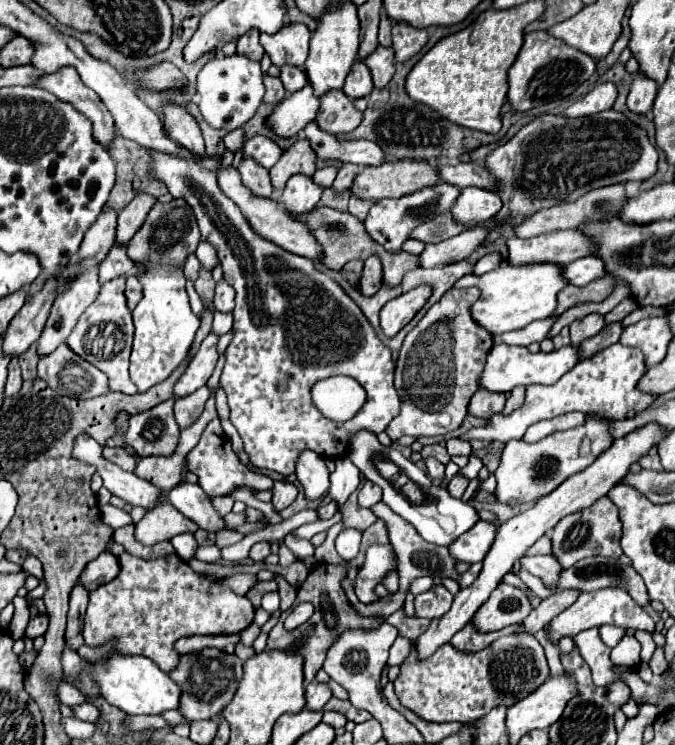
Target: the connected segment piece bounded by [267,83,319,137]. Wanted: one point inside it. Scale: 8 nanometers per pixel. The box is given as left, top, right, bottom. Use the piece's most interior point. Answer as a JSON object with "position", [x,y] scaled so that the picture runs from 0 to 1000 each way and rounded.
{"position":[431,154]}

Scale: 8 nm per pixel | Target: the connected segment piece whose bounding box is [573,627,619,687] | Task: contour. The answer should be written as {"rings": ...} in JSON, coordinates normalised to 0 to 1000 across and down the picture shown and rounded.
{"rings":[[[870,844],[858,852],[852,852],[852,866],[858,868],[858,877],[861,882],[870,887],[870,893],[876,895],[876,903],[879,903],[879,917],[887,919],[887,922],[896,922],[902,919],[905,914],[917,911],[905,898],[908,898],[908,890],[902,885],[902,868],[890,860],[884,844]]]}

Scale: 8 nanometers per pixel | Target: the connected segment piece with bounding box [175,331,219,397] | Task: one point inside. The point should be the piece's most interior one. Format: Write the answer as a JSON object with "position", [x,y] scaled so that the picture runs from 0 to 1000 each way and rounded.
{"position":[295,497]}

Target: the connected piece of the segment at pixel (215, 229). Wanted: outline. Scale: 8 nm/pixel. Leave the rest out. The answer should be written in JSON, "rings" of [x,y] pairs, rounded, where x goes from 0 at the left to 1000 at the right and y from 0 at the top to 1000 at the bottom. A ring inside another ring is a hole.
{"rings":[[[230,205],[230,221],[224,235],[239,240],[256,264],[274,267],[295,299],[298,318],[307,321],[321,337],[330,356],[330,372],[348,388],[348,415],[345,415],[345,458],[336,466],[336,485],[327,501],[327,519],[336,528],[342,568],[354,579],[363,608],[372,621],[384,630],[401,630],[416,635],[419,640],[437,632],[437,616],[449,603],[464,603],[481,616],[499,616],[514,611],[517,584],[532,576],[547,576],[553,581],[564,581],[576,565],[591,554],[594,536],[588,522],[582,519],[582,485],[579,471],[561,458],[553,439],[535,420],[535,415],[514,399],[514,393],[484,369],[473,366],[464,358],[464,350],[455,345],[443,345],[428,340],[407,326],[384,318],[354,283],[354,278],[327,259],[321,251],[321,240],[313,230],[298,227],[289,219],[280,219],[268,211]],[[490,503],[517,503],[532,509],[532,514],[544,522],[541,546],[514,568],[499,570],[481,562],[461,538],[461,519],[481,506]],[[413,514],[425,514],[422,522],[413,522]]]}

